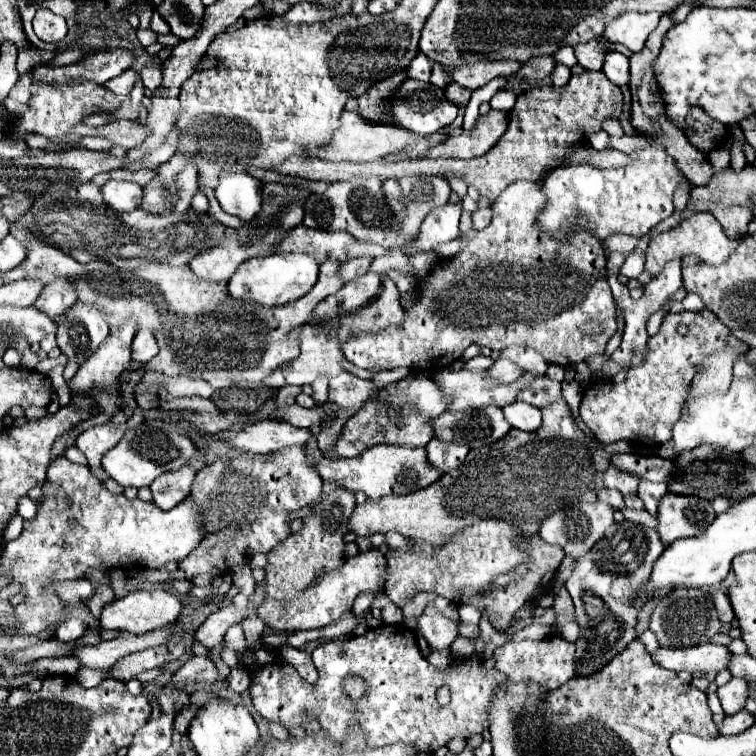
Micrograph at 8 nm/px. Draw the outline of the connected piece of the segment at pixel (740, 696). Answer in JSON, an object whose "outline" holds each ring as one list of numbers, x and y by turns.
{"outline":[[731,678,725,686,719,686,717,696,721,700,725,714,737,714,739,710,745,708,745,702,749,698,747,690,749,690,749,684,743,678]]}

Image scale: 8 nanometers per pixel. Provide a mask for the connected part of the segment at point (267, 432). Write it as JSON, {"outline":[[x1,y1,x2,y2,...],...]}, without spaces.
{"outline":[[263,420,233,438,227,438,227,442,249,452,273,452,293,444,303,446,307,444,309,436,309,428,295,428,283,420]]}

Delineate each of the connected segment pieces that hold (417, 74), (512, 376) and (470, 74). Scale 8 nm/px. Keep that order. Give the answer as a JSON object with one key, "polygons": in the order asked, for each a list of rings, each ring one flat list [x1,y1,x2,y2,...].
{"polygons":[[[419,52,419,54,413,58,407,74,409,74,409,78,413,78,413,80,429,82,429,76,431,76,431,62,429,62,429,58]],[[499,358,493,362,493,366,487,370,491,382,499,382,499,384,507,384,507,382,515,382,521,376,521,370,505,358]],[[501,60,501,62,475,62,475,64,465,64,459,68,447,68,447,74,451,74,453,82,467,90,477,90,489,80,497,76,511,76,517,72,523,64,511,62,511,60]]]}

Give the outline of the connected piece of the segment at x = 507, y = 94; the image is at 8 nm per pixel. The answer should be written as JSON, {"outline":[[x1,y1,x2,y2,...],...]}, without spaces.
{"outline":[[499,90,493,98,491,98,491,108,497,108,497,110,503,110,503,112,509,112,511,106,515,106,515,94,511,90]]}

